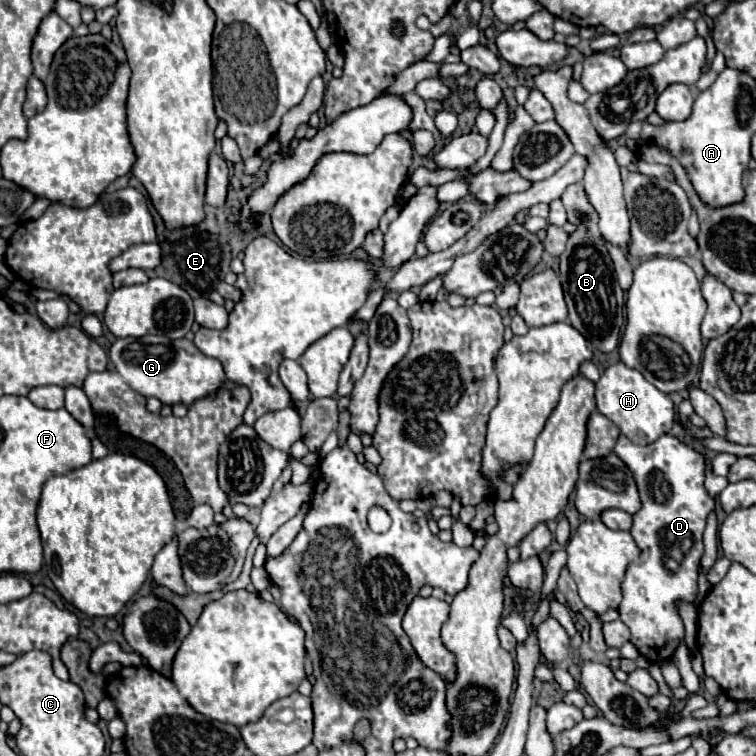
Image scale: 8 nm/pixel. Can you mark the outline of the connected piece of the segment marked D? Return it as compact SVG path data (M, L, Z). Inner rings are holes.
M624 434L618 436L614 452L620 460L632 470L634 480L638 484L642 508L634 514L634 524L630 528L632 538L640 548L640 556L628 566L626 576L622 580L622 602L618 606L620 620L630 628L630 642L638 648L638 652L650 662L670 660L678 642L684 636L684 624L678 616L676 600L694 600L698 592L698 564L704 554L702 532L706 526L706 516L714 508L714 500L704 490L704 476L706 476L706 460L704 454L696 452L694 448L682 444L678 438L664 434L656 442L648 446L632 444Z

